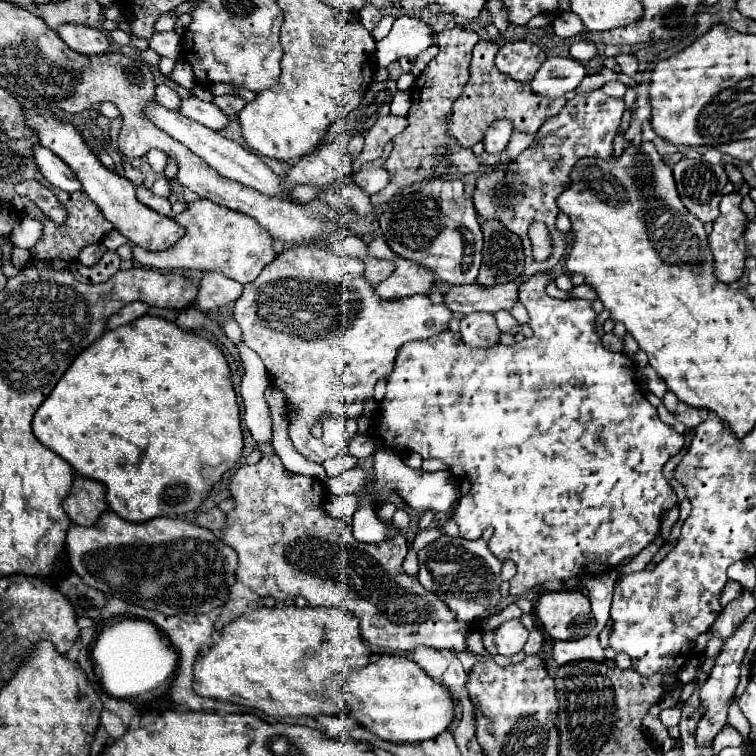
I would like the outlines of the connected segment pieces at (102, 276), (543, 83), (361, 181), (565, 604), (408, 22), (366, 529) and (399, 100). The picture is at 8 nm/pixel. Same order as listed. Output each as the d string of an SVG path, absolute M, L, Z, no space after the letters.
M106 251L102 255L102 259L96 265L92 265L92 267L84 267L80 261L70 263L70 271L74 273L74 277L80 283L104 283L118 269L120 269L120 257L118 257L116 251Z
M548 57L546 63L536 71L530 87L534 93L556 99L570 91L574 91L582 79L586 77L586 69L572 57Z
M362 167L360 171L354 173L354 181L362 189L366 189L370 195L384 189L388 185L388 179L390 179L390 175L382 167Z
M548 591L536 599L536 619L556 641L590 635L596 627L590 599L580 591Z
M400 15L396 17L390 33L376 43L376 59L380 67L388 67L390 63L402 57L420 55L428 47L430 47L430 25L422 23L416 17Z
M366 503L354 513L354 537L364 543L380 543L388 535L388 527L378 515L374 513L374 507L366 507Z
M394 95L394 115L406 115L410 109L410 95Z

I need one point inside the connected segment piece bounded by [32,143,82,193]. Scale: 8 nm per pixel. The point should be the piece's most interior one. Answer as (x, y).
(53, 169)

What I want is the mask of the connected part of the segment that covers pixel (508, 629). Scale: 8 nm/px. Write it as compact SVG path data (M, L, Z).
M520 619L504 621L504 623L494 631L496 651L498 651L500 655L506 655L506 657L510 657L510 655L522 651L526 639L528 639L528 631L526 631L524 625L520 623Z

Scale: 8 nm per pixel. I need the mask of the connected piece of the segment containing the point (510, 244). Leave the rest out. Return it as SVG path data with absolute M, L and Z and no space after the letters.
M482 219L484 261L478 283L484 287L500 285L520 277L524 269L524 249L518 235L508 231L498 219Z

